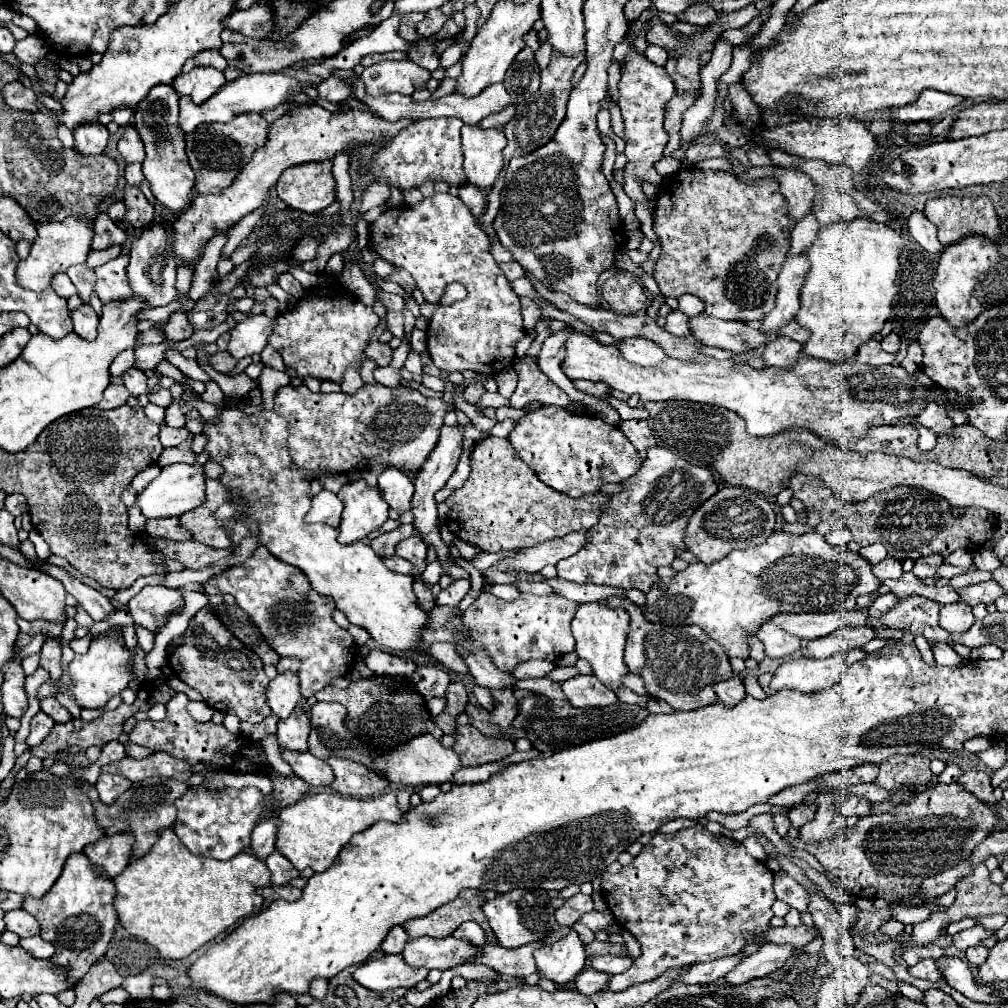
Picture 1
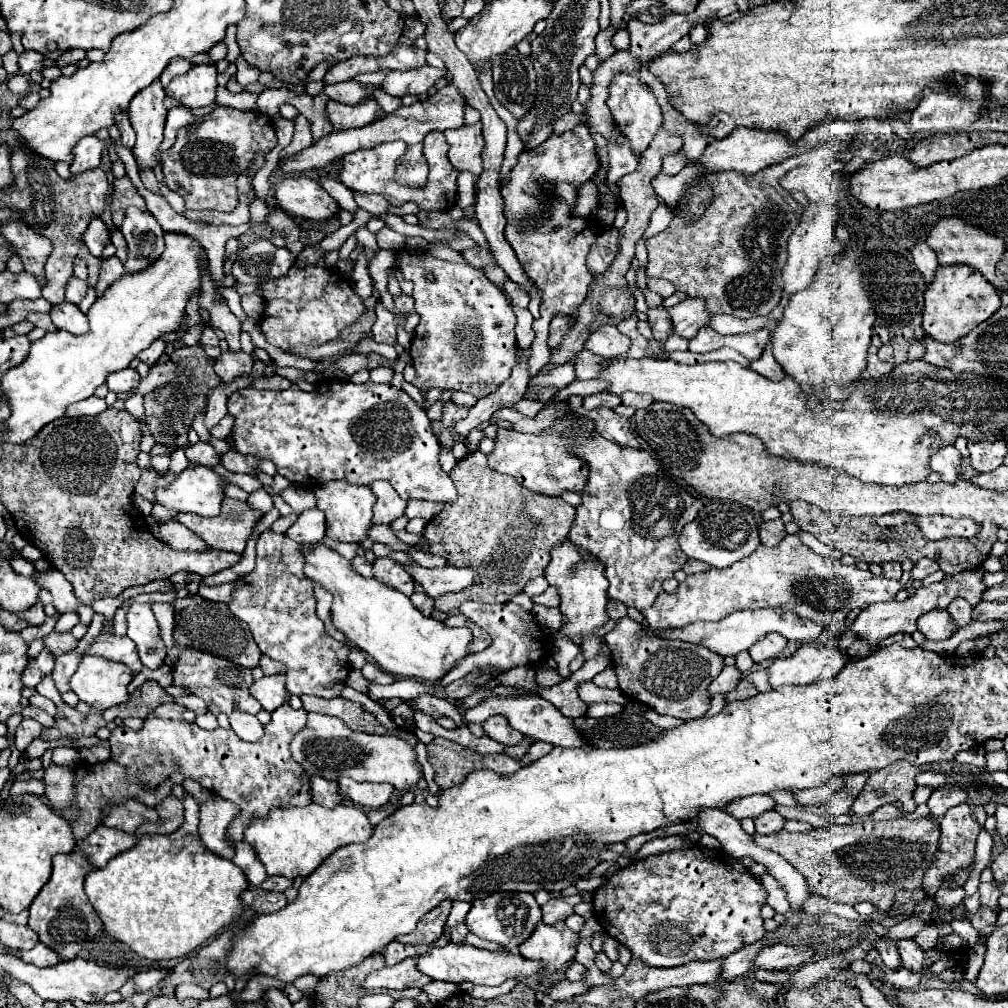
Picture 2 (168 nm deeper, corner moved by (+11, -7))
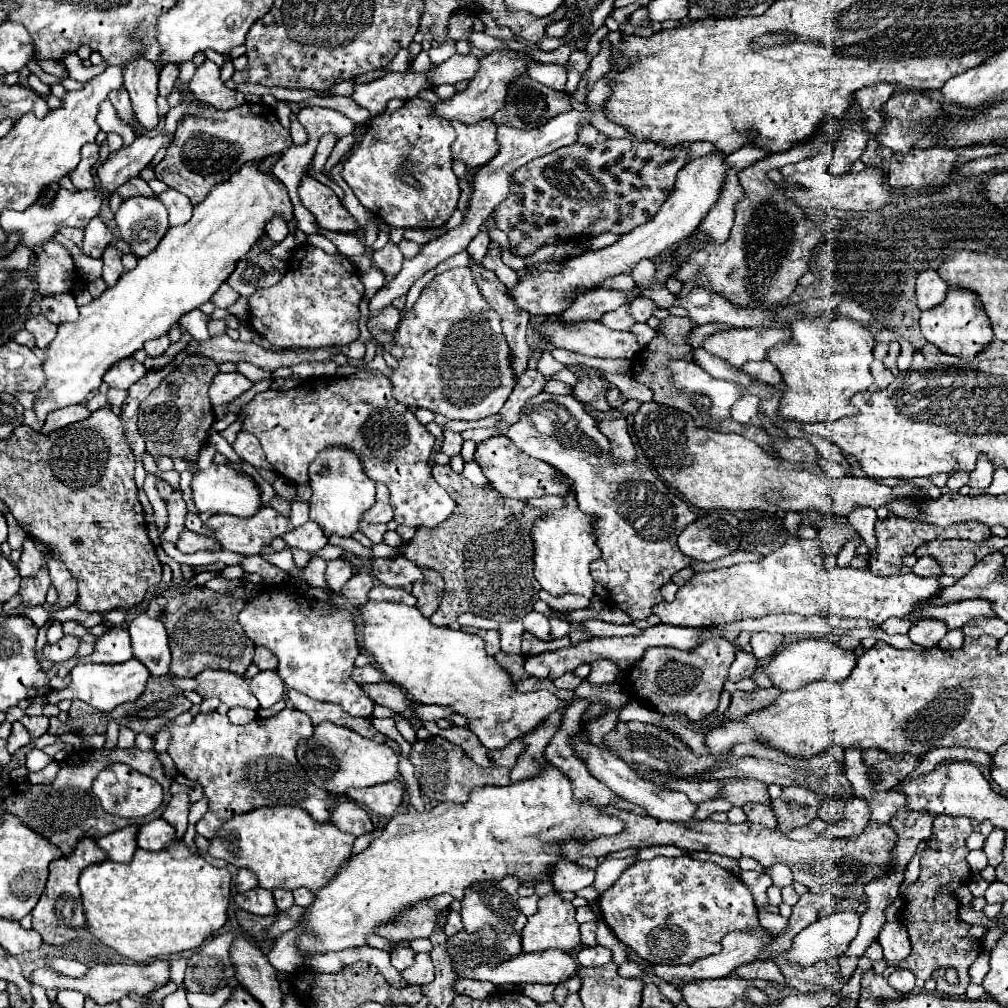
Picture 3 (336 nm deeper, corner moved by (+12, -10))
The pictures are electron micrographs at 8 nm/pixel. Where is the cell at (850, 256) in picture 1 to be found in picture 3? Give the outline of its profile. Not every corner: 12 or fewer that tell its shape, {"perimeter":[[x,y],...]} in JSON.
{"perimeter":[[843,314],[789,322],[767,358],[781,418],[833,422],[873,384],[873,334]]}

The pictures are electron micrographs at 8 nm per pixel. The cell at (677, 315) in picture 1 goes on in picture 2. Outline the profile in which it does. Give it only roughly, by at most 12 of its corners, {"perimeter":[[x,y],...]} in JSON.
{"perimeter":[[704,299],[668,311],[674,333],[692,339],[712,319]]}

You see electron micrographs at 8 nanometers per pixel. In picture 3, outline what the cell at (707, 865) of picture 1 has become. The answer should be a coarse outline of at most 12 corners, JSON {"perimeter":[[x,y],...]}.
{"perimeter":[[639,860],[599,896],[611,932],[655,964],[759,928],[715,862]]}

